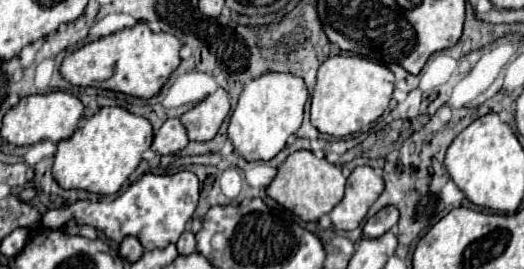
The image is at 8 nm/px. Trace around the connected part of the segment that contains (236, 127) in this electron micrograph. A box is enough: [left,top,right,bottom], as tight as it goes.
[228,71,306,161]

